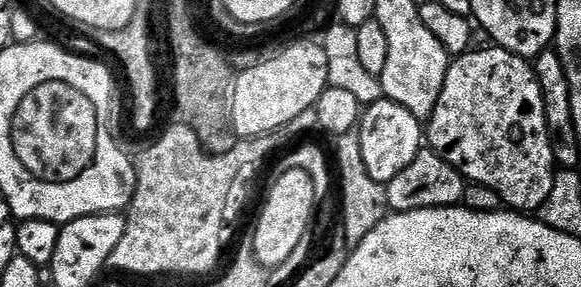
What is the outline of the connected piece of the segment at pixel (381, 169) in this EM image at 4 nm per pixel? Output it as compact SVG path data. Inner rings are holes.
M382 99L368 105L362 111L359 125L359 144L363 146L363 166L367 166L367 174L375 178L375 182L387 185L395 174L407 170L411 162L415 162L415 154L423 147L423 124L411 114L411 110L403 110L393 100Z

